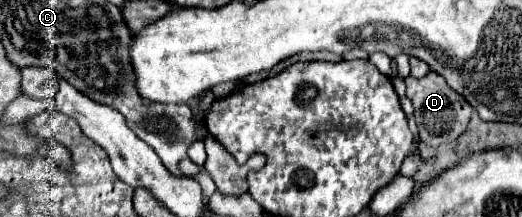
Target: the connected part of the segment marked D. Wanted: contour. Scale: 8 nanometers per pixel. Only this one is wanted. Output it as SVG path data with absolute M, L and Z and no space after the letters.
M430 70L420 80L408 76L404 82L406 82L406 96L414 104L414 118L416 118L420 142L424 142L428 146L440 146L444 142L452 142L454 138L458 138L466 130L466 126L470 122L472 106L460 94L456 94L444 82L444 78L440 78L440 74Z

